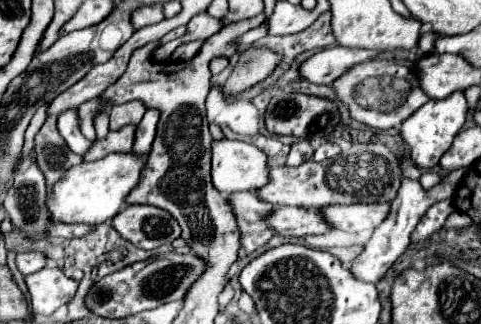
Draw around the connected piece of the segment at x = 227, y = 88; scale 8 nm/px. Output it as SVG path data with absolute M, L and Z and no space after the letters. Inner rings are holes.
M247 49L239 55L237 65L233 67L231 75L227 77L223 85L225 95L237 95L255 83L263 81L279 63L279 55L273 55L273 51L265 49Z

